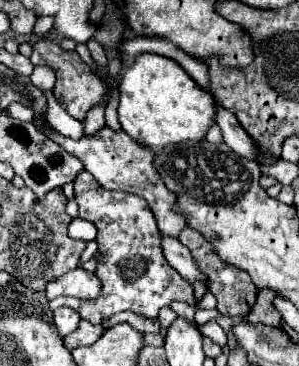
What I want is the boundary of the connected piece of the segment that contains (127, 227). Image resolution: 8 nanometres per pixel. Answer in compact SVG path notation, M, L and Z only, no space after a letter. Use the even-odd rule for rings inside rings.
M83 170L75 180L75 200L79 206L79 218L97 226L95 242L99 244L101 258L95 274L101 280L101 292L93 300L75 300L67 296L55 298L49 302L51 310L69 306L91 324L101 324L105 318L121 310L129 310L145 318L157 318L159 310L169 306L173 300L187 302L189 306L197 302L191 284L177 276L169 264L165 264L165 258L161 256L161 236L155 216L141 196L119 190L105 190L93 180L93 176L89 176L89 172Z

